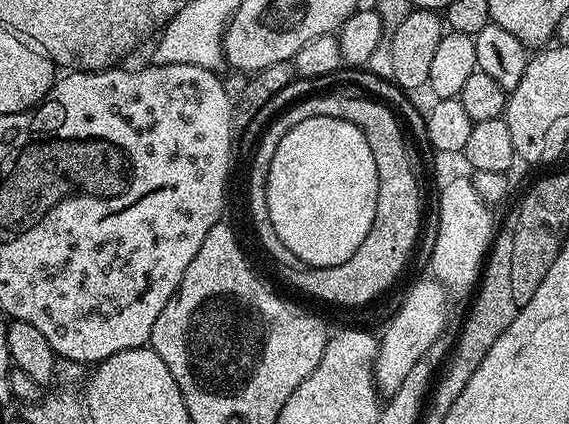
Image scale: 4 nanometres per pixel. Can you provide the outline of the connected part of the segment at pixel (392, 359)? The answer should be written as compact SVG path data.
M416 281L412 290L404 297L400 310L392 317L392 322L384 329L384 337L379 338L376 351L376 387L385 398L392 397L402 387L406 375L428 355L437 344L436 340L448 325L448 300L450 294L442 281Z

